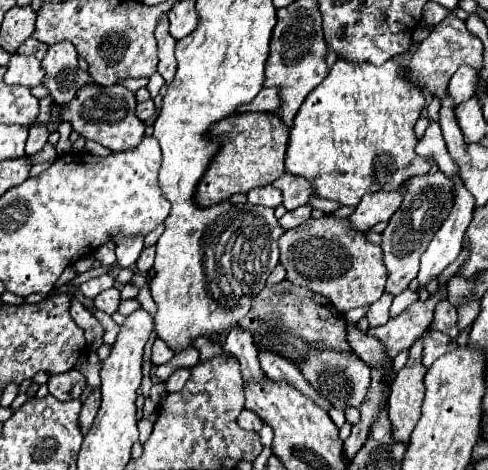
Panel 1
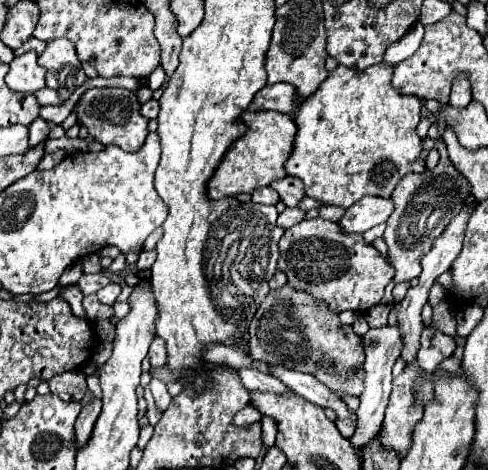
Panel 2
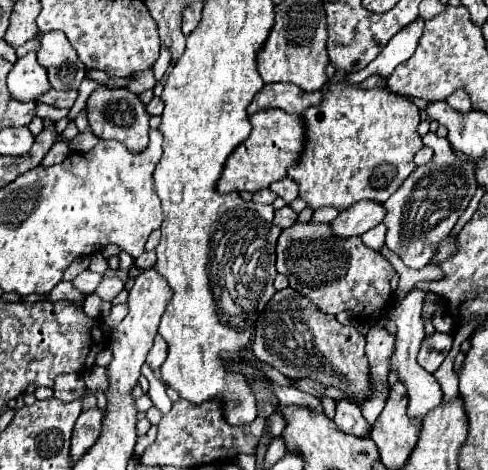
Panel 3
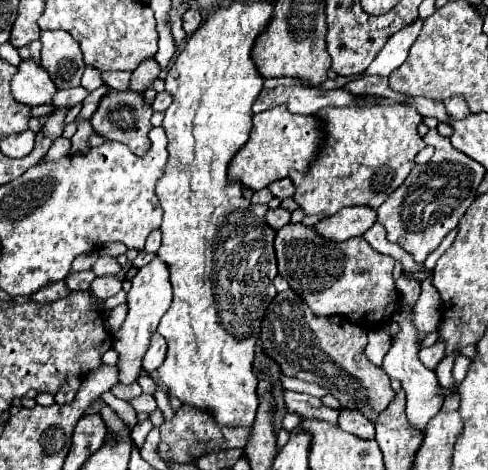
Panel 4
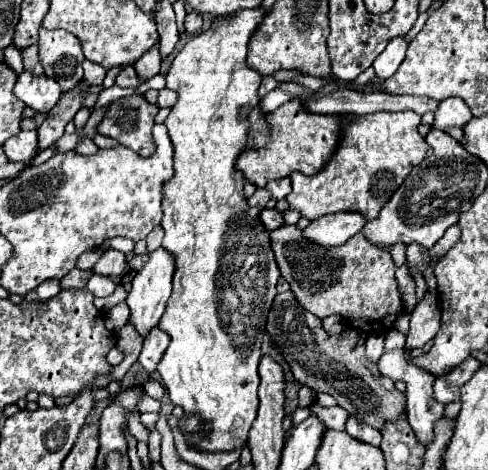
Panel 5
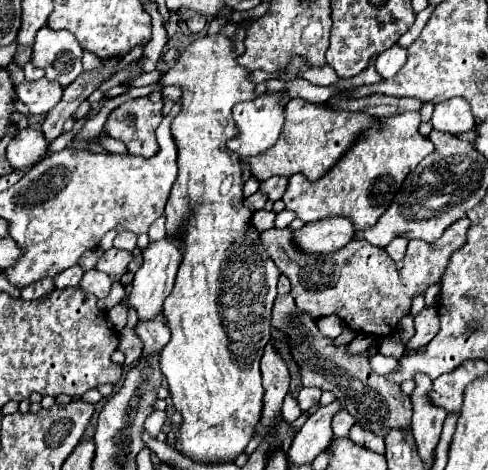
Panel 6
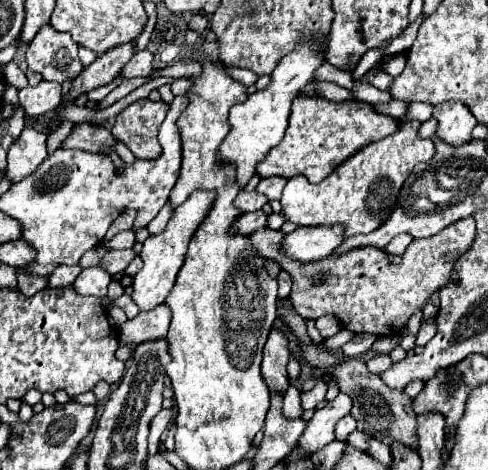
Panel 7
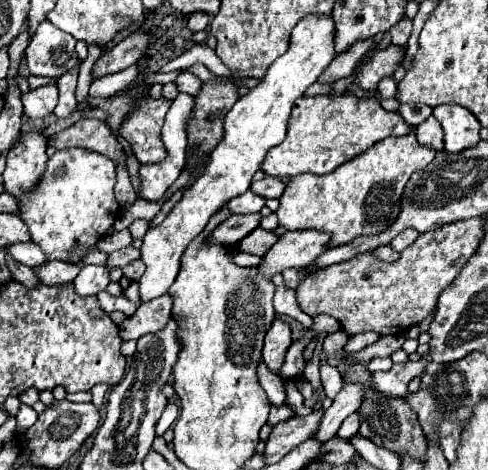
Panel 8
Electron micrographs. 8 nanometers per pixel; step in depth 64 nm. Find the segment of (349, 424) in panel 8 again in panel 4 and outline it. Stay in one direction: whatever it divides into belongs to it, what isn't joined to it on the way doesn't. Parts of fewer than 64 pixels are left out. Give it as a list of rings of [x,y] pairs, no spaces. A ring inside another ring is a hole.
[[[284,390],[284,400],[286,400],[286,408],[288,412],[298,412],[304,418],[312,418],[312,420],[324,420],[328,424],[338,424],[338,416],[340,416],[340,408],[326,408],[320,404],[320,398],[308,396],[308,394],[300,394],[300,392],[290,392]]]

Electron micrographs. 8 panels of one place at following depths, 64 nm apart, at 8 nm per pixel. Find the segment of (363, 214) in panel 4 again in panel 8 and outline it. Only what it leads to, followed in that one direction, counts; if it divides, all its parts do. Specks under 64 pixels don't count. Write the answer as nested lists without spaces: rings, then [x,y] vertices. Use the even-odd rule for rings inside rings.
[[[284,232],[262,256],[258,270],[266,280],[272,280],[276,274],[282,274],[288,268],[304,268],[326,250],[326,244],[328,236],[324,232]]]

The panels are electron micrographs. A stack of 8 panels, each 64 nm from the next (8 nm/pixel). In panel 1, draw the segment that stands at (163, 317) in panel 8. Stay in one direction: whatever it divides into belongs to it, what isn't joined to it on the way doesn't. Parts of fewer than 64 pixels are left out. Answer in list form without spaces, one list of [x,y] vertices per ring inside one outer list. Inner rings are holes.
[[[156,338],[156,342],[152,344],[152,364],[154,366],[160,366],[160,364],[166,364],[170,358],[172,358],[172,350],[166,346],[164,340]]]

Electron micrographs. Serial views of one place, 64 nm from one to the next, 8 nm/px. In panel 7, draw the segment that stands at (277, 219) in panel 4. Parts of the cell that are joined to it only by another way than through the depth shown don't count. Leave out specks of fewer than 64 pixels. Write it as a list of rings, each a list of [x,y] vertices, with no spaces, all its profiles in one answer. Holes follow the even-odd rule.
[[[258,210],[258,212],[242,214],[240,218],[236,218],[236,220],[232,222],[230,232],[232,232],[234,236],[250,236],[252,232],[256,232],[256,230],[260,230],[260,228],[264,228],[264,226],[266,226],[266,214],[264,214],[262,210]]]

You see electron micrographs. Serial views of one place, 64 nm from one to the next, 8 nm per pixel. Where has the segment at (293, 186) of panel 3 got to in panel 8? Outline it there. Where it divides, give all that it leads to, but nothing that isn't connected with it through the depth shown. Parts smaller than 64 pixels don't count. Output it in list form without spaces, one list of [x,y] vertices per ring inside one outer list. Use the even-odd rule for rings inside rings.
[[[264,178],[258,182],[252,182],[250,190],[262,198],[280,198],[286,188],[286,182],[282,178]]]

